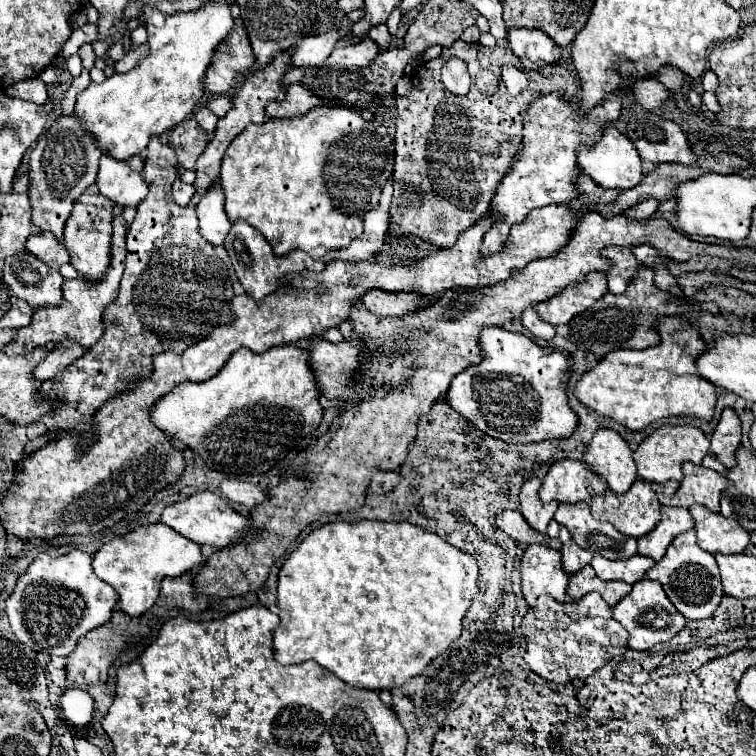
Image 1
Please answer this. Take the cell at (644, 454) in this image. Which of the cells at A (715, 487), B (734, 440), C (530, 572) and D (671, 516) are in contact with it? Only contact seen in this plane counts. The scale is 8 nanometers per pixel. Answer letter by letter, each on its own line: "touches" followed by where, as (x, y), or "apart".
A: touches (682, 464)
B: touches (709, 445)
C: apart
D: apart

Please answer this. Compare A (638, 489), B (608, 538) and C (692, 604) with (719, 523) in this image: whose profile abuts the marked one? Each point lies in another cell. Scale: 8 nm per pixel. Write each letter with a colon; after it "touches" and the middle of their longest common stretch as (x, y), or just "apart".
A: apart
B: apart
C: touches (701, 547)

